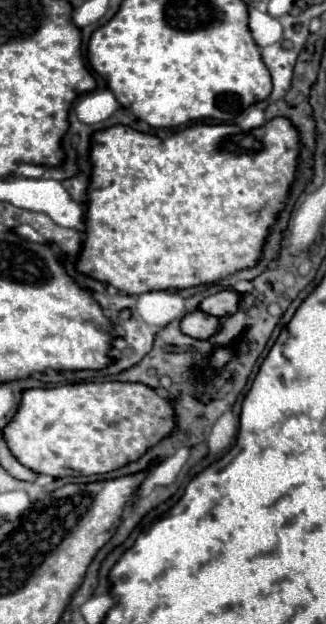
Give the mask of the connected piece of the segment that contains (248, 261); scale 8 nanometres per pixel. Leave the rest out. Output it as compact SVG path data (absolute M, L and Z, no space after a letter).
M283 116L273 118L265 124L265 136L263 136L263 126L243 130L241 126L235 126L235 124L205 124L205 122L193 124L165 140L161 140L153 134L133 130L129 126L121 126L121 124L95 132L93 144L91 144L93 178L91 178L91 186L87 190L87 194L89 194L87 232L85 232L83 252L81 252L77 270L115 286L119 292L145 294L151 290L183 290L183 288L191 288L191 286L211 284L211 282L223 280L239 270L257 266L257 262L263 256L263 246L269 236L269 228L275 224L279 212L287 206L291 186L293 186L295 174L297 174L297 156L301 154L301 150L303 150L303 144L301 144L297 126L289 118L283 118Z

